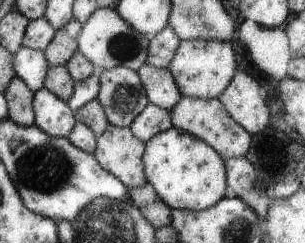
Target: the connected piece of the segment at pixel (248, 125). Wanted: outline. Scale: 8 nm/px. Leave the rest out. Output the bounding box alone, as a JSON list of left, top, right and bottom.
[218,70,271,135]

